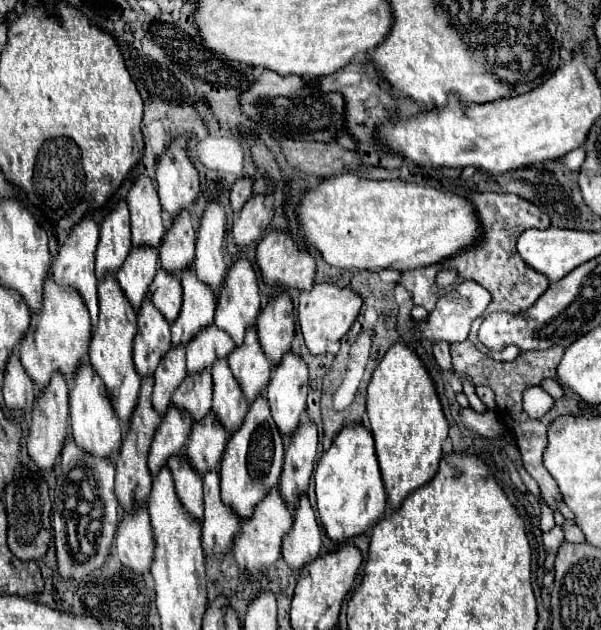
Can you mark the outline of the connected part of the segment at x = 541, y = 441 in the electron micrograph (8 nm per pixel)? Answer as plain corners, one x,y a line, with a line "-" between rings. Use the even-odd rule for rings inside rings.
479,317
474,321
470,329
470,341
476,345
472,345
470,341
464,341
464,343
452,343
450,345
450,353
452,353
452,375
462,381
464,377
470,379
476,385
488,385
492,387
494,395
496,395
496,415
502,419
502,423
512,431
516,443
518,443
518,449
520,449
520,455
522,455
522,463
524,463
524,469
538,481
540,485
540,491
542,491
542,499
548,503
548,507
552,511
558,511
558,503
562,503
562,493
558,491
558,485
556,481
552,479
552,475
546,471
544,463
542,463
542,453
532,453
532,447
534,449
544,449
546,447
546,431
548,431
548,425
560,417
560,415
582,415
582,399
570,391
570,387
562,385
564,389
564,397
558,399
554,403
554,407
542,417
542,419
530,419
526,415
526,411
522,409
522,391
532,387
532,385
540,385
544,379
552,377
554,381
558,381
558,375
556,375
556,367
562,359
562,353
564,353
564,347
550,347
550,349
544,349
544,351
522,351
518,355
518,347
516,345
508,345
504,351
500,353
494,353
492,359
488,357
489,350
478,339
478,330
484,317
-
516,357
516,359
514,359
-
496,359
496,361
494,361
-
502,361
510,361
510,363
502,363

